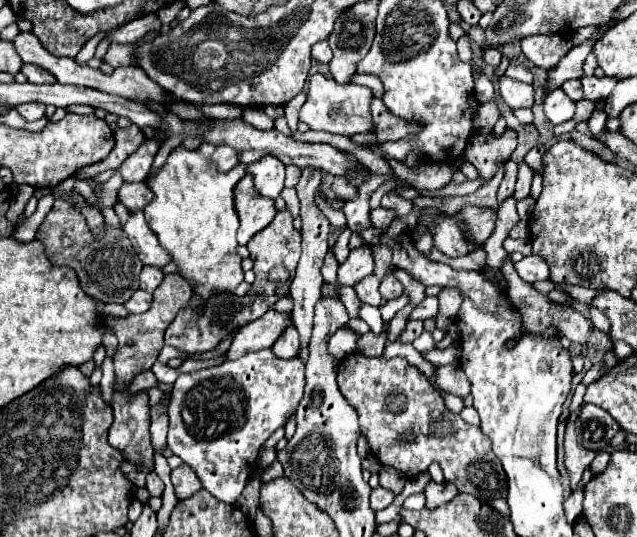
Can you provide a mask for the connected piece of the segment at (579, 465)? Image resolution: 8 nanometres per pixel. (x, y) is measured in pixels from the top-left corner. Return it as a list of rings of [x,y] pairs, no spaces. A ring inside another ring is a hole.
[[[580,405],[569,417],[565,440],[564,440],[564,450],[565,450],[565,460],[564,464],[566,469],[568,469],[568,475],[570,475],[570,483],[572,487],[576,487],[582,479],[582,473],[590,467],[592,459],[594,459],[594,453],[580,447],[576,443],[576,419],[580,415],[582,405]]]

